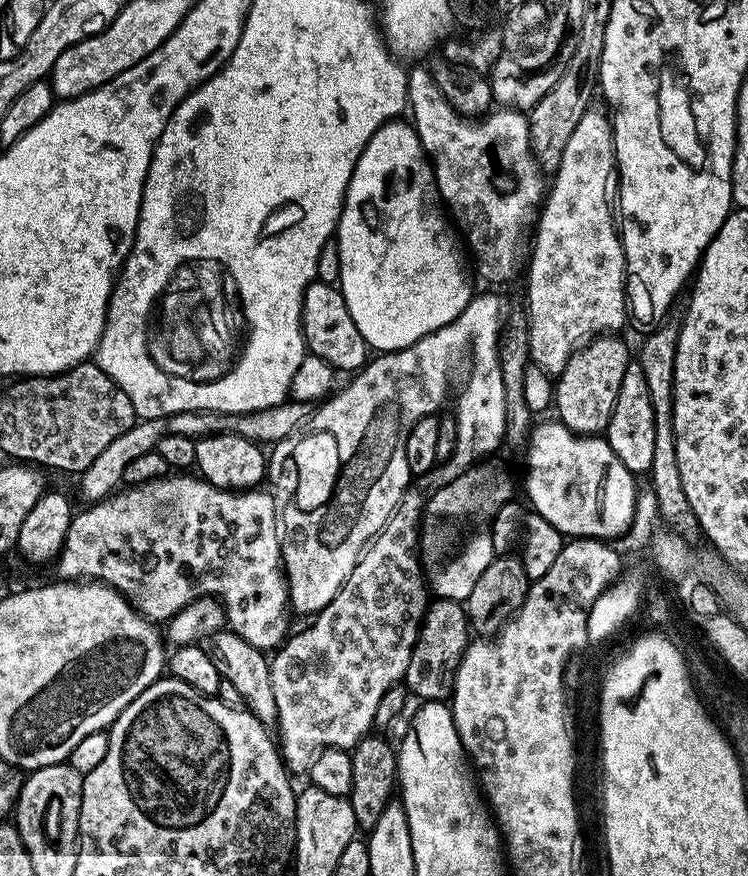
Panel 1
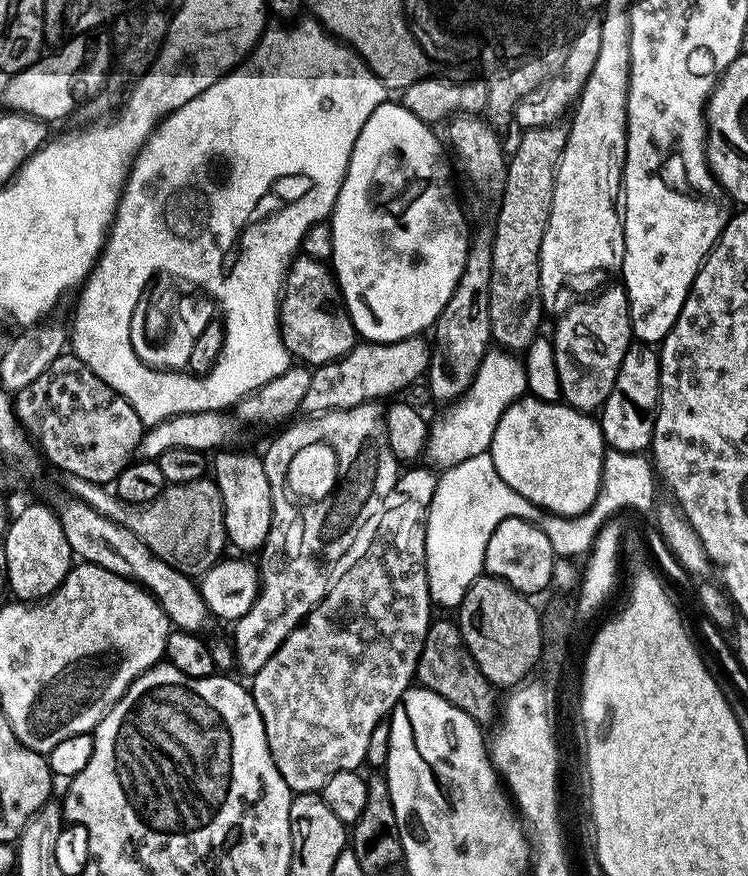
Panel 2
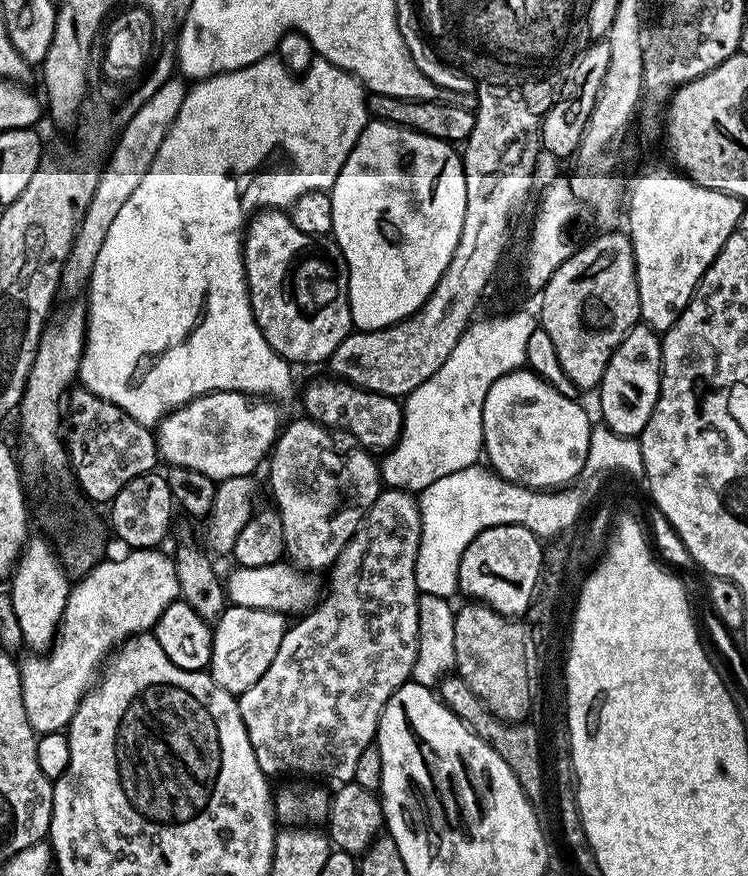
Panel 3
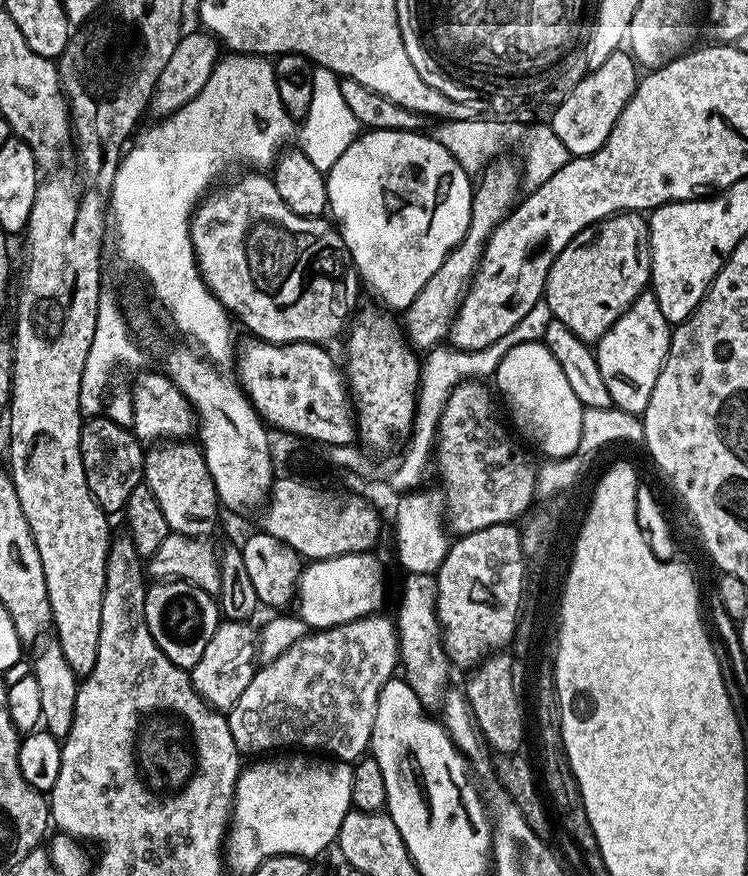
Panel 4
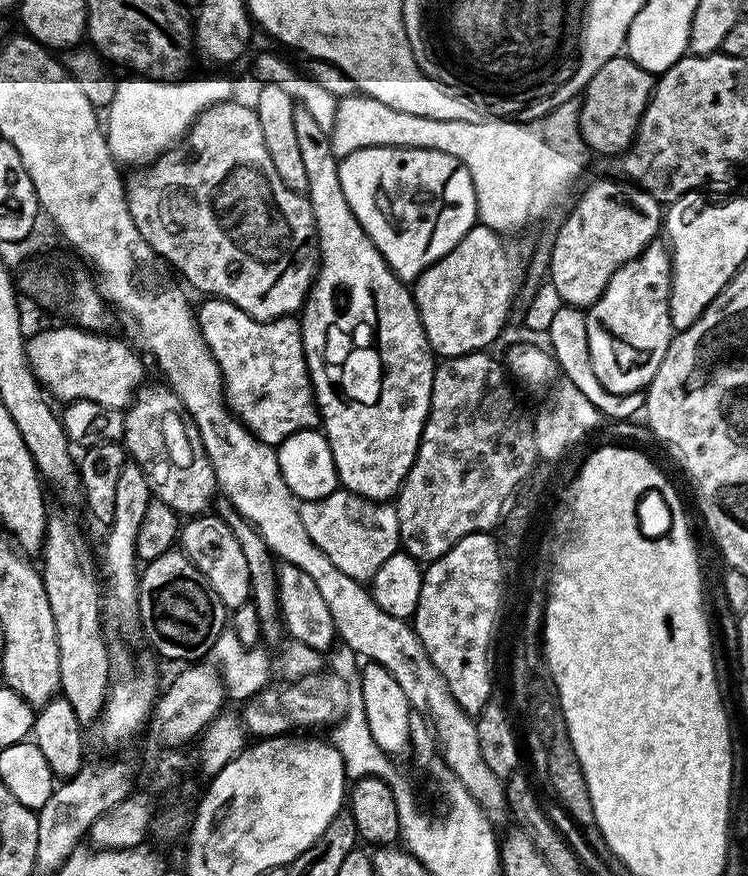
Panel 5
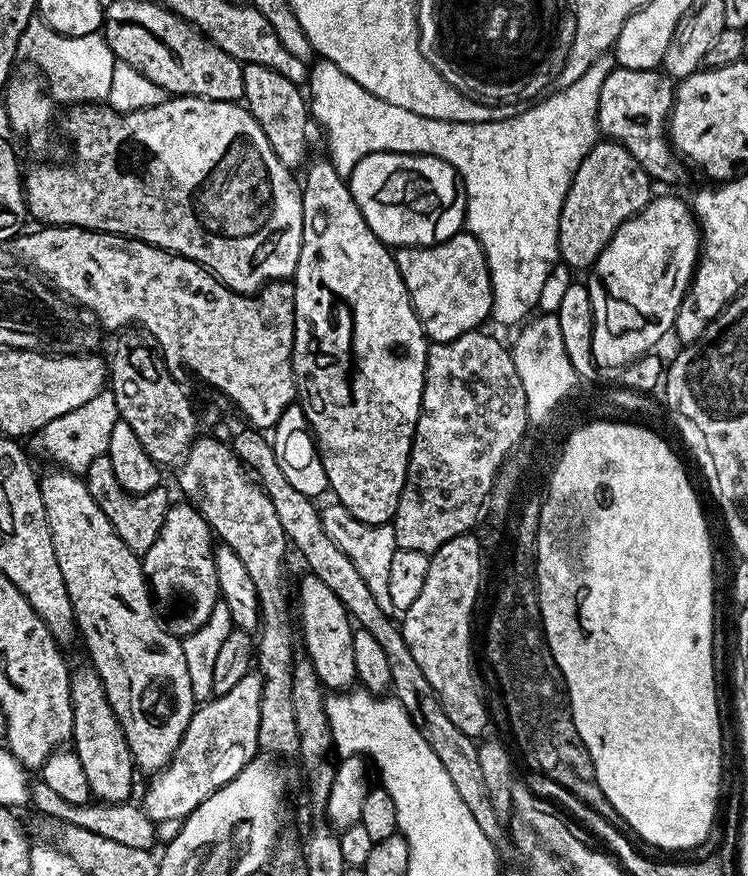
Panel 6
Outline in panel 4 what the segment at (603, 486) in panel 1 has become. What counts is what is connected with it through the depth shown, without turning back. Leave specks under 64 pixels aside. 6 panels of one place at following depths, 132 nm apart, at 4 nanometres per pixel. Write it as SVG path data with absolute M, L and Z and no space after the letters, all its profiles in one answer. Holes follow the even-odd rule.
M528 341L514 346L498 362L494 381L495 391L502 404L504 399L503 407L511 427L517 433L524 432L525 441L533 440L545 452L544 456L553 461L566 459L578 450L586 408L578 394L574 394L566 374L562 374L558 358L550 354L544 343Z

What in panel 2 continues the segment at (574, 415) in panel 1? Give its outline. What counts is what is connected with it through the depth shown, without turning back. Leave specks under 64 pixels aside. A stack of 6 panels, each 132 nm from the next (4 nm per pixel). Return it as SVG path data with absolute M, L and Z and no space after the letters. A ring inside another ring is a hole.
M620 286L608 288L593 300L584 300L566 309L556 329L550 333L550 339L563 403L589 414L603 409L606 398L610 398L610 390L614 390L622 358L634 340L628 313L628 293Z

